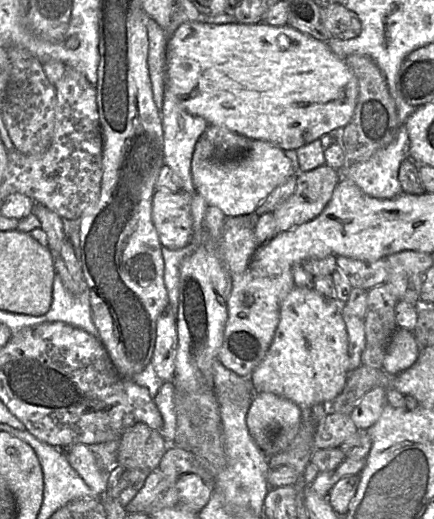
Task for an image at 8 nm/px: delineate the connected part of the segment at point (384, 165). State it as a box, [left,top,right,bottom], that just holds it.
[337,90,418,199]

